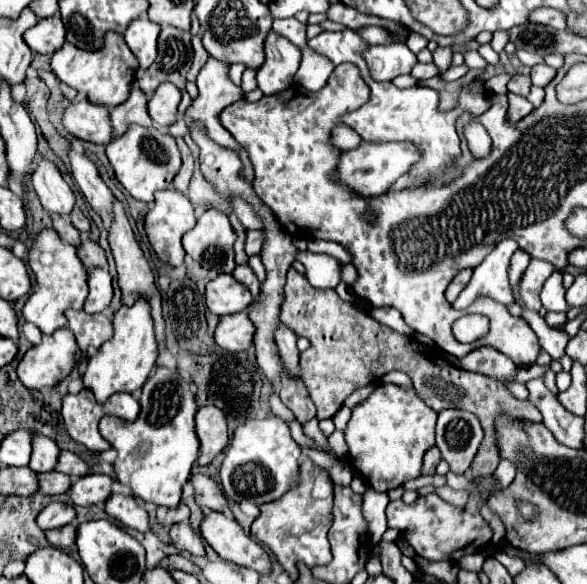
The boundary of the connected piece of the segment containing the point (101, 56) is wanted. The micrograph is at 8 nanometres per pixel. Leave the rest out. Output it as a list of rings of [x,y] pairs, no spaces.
[[[117,32],[105,34],[105,44],[101,50],[83,52],[65,42],[51,58],[51,70],[57,74],[61,82],[79,92],[83,90],[91,104],[103,104],[103,106],[117,106],[129,98],[129,90],[135,80],[137,68],[139,68],[137,58],[131,54],[123,36]]]

